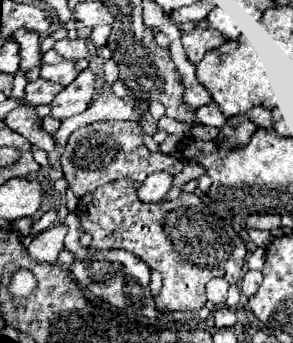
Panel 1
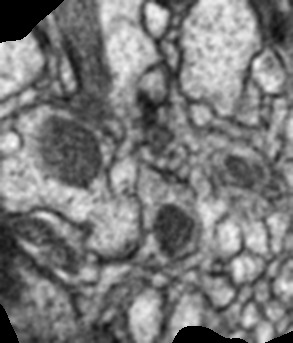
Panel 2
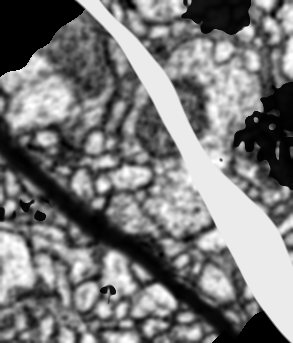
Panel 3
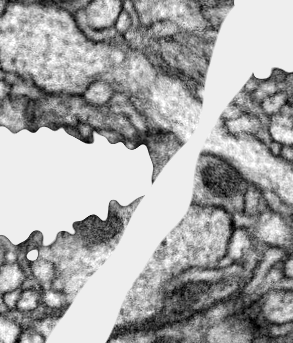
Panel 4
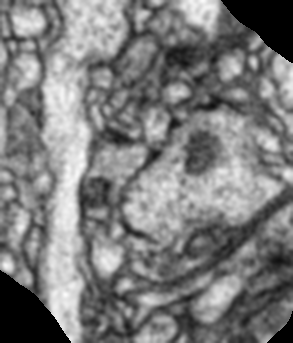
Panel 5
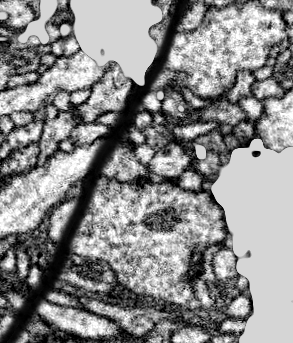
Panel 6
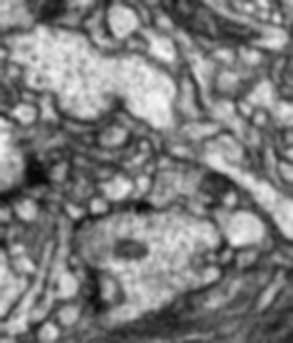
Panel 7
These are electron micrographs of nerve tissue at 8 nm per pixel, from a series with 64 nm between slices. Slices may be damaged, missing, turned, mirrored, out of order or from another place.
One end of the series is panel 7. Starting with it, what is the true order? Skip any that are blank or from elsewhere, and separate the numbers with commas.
7, 6, 5, 4, 3, 2, 1

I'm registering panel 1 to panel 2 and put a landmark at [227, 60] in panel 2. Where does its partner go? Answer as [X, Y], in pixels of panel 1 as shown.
[250, 55]

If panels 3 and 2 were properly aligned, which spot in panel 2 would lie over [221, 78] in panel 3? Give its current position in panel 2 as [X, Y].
[25, 157]

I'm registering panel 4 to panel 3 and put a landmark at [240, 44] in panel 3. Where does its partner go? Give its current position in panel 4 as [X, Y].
[41, 291]

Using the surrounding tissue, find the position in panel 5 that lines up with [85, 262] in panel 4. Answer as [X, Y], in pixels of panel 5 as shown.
[240, 171]

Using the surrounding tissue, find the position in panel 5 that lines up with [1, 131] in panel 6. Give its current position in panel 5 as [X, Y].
[4, 243]

